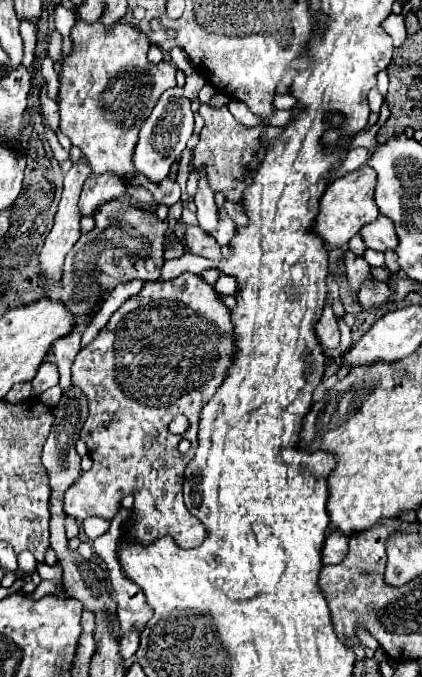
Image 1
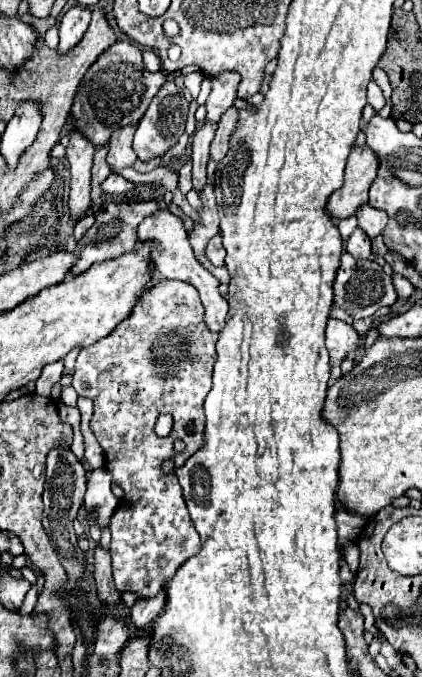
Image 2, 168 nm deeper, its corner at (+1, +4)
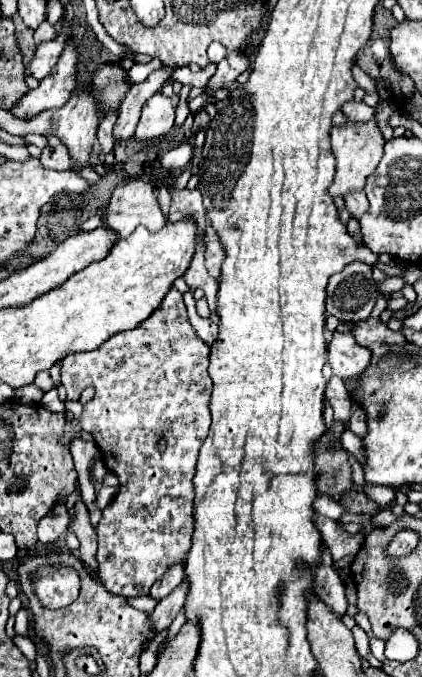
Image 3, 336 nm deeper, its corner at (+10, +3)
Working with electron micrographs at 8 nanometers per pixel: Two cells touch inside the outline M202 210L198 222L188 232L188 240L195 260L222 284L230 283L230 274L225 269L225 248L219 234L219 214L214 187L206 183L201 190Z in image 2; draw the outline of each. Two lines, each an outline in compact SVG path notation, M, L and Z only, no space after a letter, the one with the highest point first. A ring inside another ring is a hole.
M206 183L206 186L204 186L199 195L202 210L198 212L200 220L194 223L188 232L190 246L193 250L195 260L199 262L199 265L214 275L220 283L229 284L231 277L225 267L212 265L210 260L205 256L205 250L209 241L216 234L219 234L219 214L213 185Z
M216 234L209 241L205 250L205 256L216 267L225 267L225 248L221 234Z

